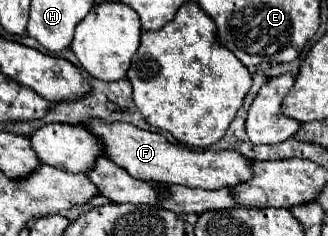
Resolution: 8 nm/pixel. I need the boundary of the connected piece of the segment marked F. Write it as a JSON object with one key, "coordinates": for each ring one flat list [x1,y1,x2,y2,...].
{"coordinates":[[84,124,94,136,104,142,104,156,120,164,128,174,140,180,154,180,160,184,180,184,188,188,218,190,224,186,236,186,250,180,252,160,238,150,192,150,184,144,172,144,162,134,146,132,130,124]]}

